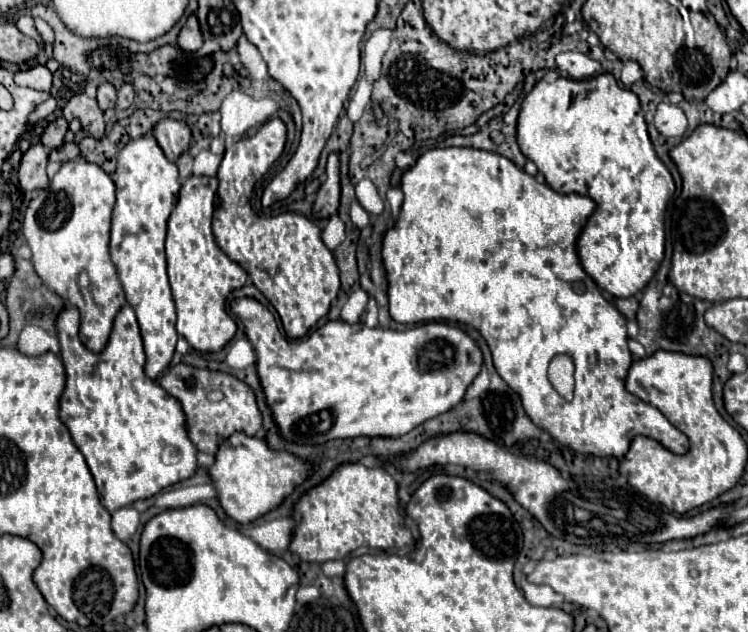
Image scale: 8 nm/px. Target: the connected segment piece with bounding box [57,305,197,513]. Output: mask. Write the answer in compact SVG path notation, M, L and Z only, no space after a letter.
M125 305L117 313L109 343L101 353L93 353L81 343L79 311L75 307L65 307L65 311L57 319L57 331L61 341L61 359L67 373L67 385L61 395L59 417L67 425L73 443L83 453L97 483L97 491L105 509L109 513L115 513L125 505L131 505L139 499L149 499L159 491L195 475L197 449L187 435L187 417L181 409L181 403L175 397L171 397L159 383L149 379L143 371L145 353L135 311L129 305Z

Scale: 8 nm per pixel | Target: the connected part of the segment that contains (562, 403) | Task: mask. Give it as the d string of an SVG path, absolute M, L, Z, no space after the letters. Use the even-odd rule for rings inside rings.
M447 147L447 149L427 151L403 175L401 189L405 193L401 215L399 215L395 227L389 229L383 239L383 263L387 269L387 279L389 279L389 311L397 323L413 325L413 323L443 319L443 321L457 321L457 323L475 327L485 337L485 341L493 353L493 363L495 363L497 373L503 377L503 381L507 385L513 385L513 389L517 389L517 393L521 393L521 401L525 405L525 411L529 413L529 419L535 425L539 425L541 429L547 429L559 443L563 443L579 453L597 455L597 457L623 457L629 449L631 439L637 435L651 437L651 439L659 441L665 449L669 449L671 453L677 453L677 455L683 455L689 451L689 439L677 427L673 427L673 425L669 427L669 421L665 419L665 415L659 409L641 401L639 397L631 395L625 389L625 377L633 363L633 355L627 347L627 339L629 339L627 327L625 327L627 321L617 311L617 307L611 305L601 295L597 283L581 267L579 253L577 253L577 239L581 235L581 229L585 227L589 215L595 211L595 201L591 197L577 195L577 193L569 193L569 195L557 193L547 183L539 183L535 177L527 175L507 157L501 157L501 155L489 153L489 151L481 151L481 149L471 149L471 147ZM561 353L569 353L573 359L577 359L577 389L575 389L575 397L571 401L565 401L547 379L549 361Z

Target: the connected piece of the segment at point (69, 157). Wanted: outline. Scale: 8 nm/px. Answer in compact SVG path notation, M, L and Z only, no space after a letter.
M65 143L61 145L59 149L53 149L51 151L51 161L59 161L59 163L65 163L65 161L73 161L79 157L79 147L77 143Z

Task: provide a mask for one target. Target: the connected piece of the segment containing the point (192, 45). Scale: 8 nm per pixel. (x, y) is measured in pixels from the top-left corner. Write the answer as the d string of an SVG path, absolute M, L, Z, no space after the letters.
M190 15L185 23L185 27L179 33L179 47L185 51L197 51L203 45L203 35L201 35L199 21L195 15Z

